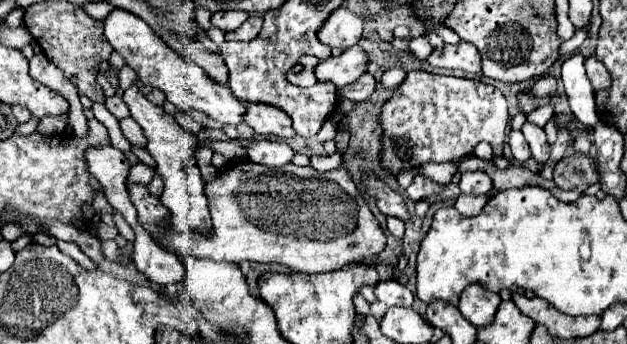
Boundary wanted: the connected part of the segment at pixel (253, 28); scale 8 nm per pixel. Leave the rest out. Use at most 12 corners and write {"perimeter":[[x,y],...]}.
{"perimeter":[[249,16],[237,30],[225,32],[225,40],[249,42],[259,34],[263,18]]}

